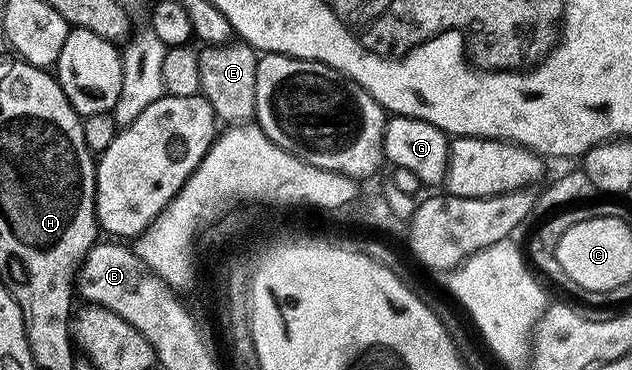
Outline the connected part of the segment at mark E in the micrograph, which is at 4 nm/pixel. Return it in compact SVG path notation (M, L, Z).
M232 42L229 44L208 44L198 49L201 66L200 93L206 98L220 121L228 125L250 121L255 114L257 94L257 66L259 56L249 44Z

